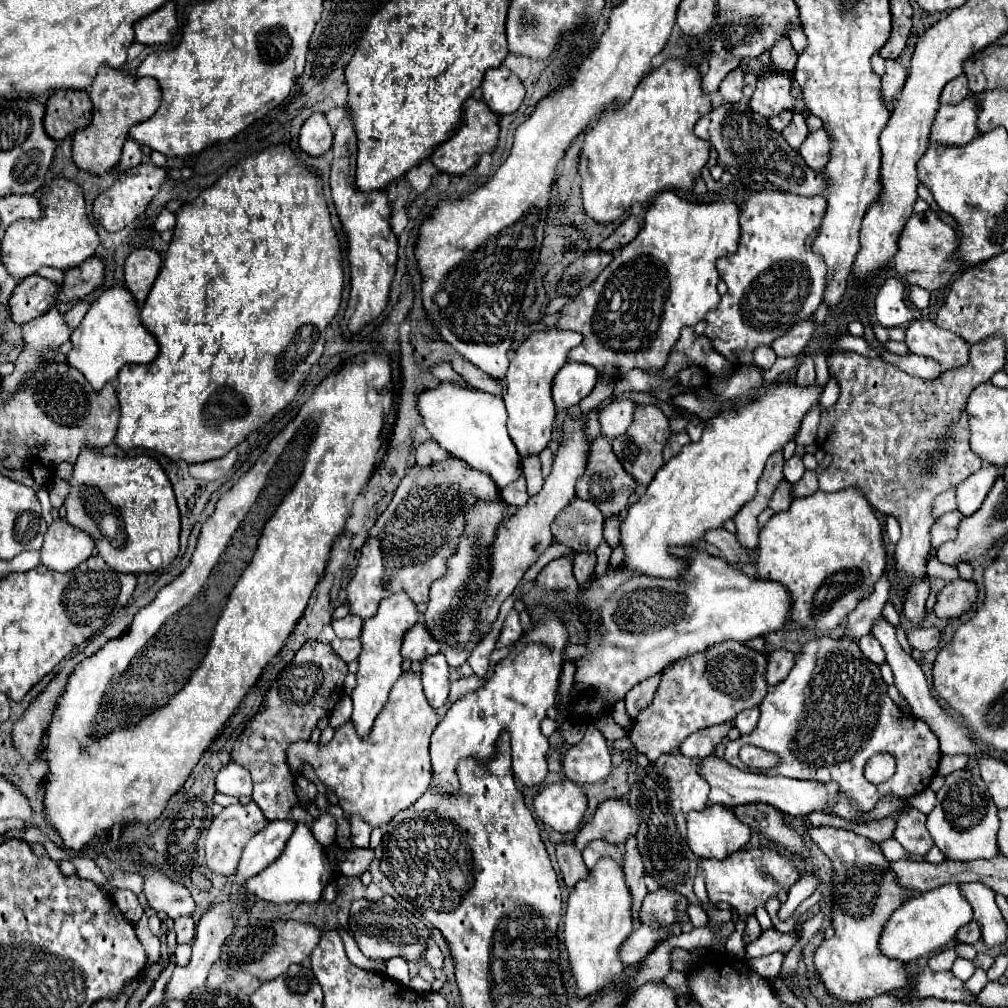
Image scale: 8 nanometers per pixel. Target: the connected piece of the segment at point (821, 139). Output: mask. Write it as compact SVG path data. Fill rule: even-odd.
M818 129L806 137L806 141L800 145L800 155L804 157L806 165L814 171L822 171L828 163L830 155L830 137L824 129Z

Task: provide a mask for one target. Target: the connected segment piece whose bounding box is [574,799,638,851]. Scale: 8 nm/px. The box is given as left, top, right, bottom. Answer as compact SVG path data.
M622 799L604 801L592 821L588 821L574 839L574 845L582 851L590 841L604 839L614 845L624 845L630 833L638 831L638 815Z

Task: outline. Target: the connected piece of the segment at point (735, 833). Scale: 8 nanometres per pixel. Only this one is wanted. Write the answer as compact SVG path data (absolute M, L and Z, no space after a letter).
M708 805L702 811L690 811L686 817L686 827L688 827L688 847L694 851L696 857L706 857L706 859L726 859L728 855L740 851L748 839L750 839L750 827L740 823L732 809L724 805Z

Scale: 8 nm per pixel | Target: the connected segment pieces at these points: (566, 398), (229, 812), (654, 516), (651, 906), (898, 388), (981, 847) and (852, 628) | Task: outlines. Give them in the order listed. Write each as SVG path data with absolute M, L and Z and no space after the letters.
M568 361L552 383L552 399L560 411L578 405L594 387L598 371L592 365Z
M250 801L248 805L230 805L226 807L220 815L214 817L212 825L210 825L210 831L206 835L206 861L208 861L208 867L214 871L214 873L220 873L220 875L230 875L236 871L238 867L238 861L242 857L242 849L246 847L248 839L258 833L260 829L266 827L266 817L262 815L262 809Z
M782 383L782 385L776 385L774 389L770 389L764 397L758 397L756 401L752 401L748 407L728 409L728 411L722 411L718 417L712 417L712 419L706 423L706 429L704 429L704 433L702 433L702 439L700 439L698 443L686 445L686 449L682 449L682 451L680 451L678 455L674 455L668 463L664 463L664 465L658 469L658 473L656 473L656 477L652 479L652 483L646 487L646 493L644 493L634 505L630 505L630 509L628 509L628 513L626 513L626 519L624 519L622 525L620 525L620 543L622 543L622 547L624 547L624 569L634 571L634 573L642 573L642 575L650 575L650 577L680 579L680 573L684 573L684 571L690 567L690 557L672 555L670 549L672 549L672 547L684 547L684 549L688 549L688 547L698 547L698 543L702 541L702 537L706 535L706 531L710 531L710 529L722 529L724 523L726 523L728 519L732 519L734 513L738 513L738 509L740 509L746 501L750 501L750 499L754 497L754 493L756 493L756 481L758 481L758 477L760 477L762 471L764 471L766 459L768 459L774 451L782 449L782 447L798 433L802 417L808 413L810 405L818 401L820 393L822 393L822 389L816 387L816 385L802 389L802 387L798 387L798 385L784 385L784 383Z
M658 889L654 893L648 893L642 909L640 909L640 919L644 925L672 925L680 917L682 911L686 911L688 899L676 891L668 889Z
M986 337L970 345L968 365L958 369L944 371L934 381L922 381L902 373L896 365L890 365L884 359L868 359L852 351L836 351L828 355L828 371L840 385L840 397L830 409L822 409L818 425L818 447L824 453L832 455L830 467L818 475L822 491L840 491L850 485L858 485L868 497L870 505L882 515L892 515L900 523L902 539L894 549L894 579L896 579L896 597L902 603L908 597L910 583L926 579L926 559L932 551L930 547L930 527L934 523L930 515L932 499L982 467L982 459L970 449L970 423L966 413L966 401L978 383L988 381L994 371L1000 371L1006 365L1004 341L1002 337Z
M970 769L954 771L946 777L946 783L936 793L938 803L928 815L928 831L936 847L950 861L976 861L990 859L998 853L996 831L998 831L998 809L982 781L980 775L974 775Z
M882 577L882 581L876 583L874 593L858 603L858 607L846 617L846 635L852 641L858 641L860 637L870 633L870 627L874 623L874 617L880 617L882 607L890 599L890 581Z

